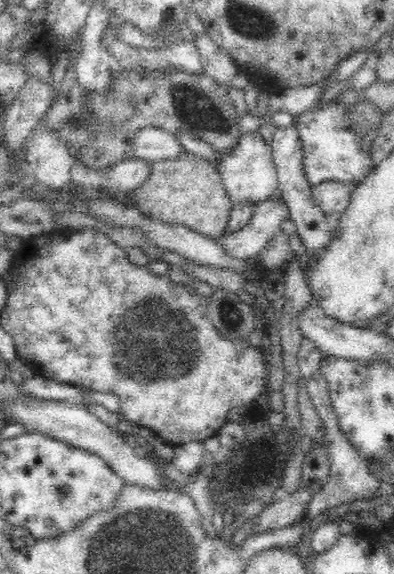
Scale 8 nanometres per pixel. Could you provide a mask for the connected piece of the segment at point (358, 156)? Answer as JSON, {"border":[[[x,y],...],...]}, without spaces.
{"border":[[[319,98],[311,108],[305,108],[299,114],[293,114],[293,126],[299,132],[299,138],[303,142],[303,164],[307,170],[307,178],[311,186],[325,184],[325,182],[343,182],[357,186],[363,180],[367,180],[373,170],[373,148],[377,138],[377,128],[371,134],[361,134],[357,130],[357,116],[355,110],[365,102],[363,98],[353,104],[341,104],[333,100]]]}

